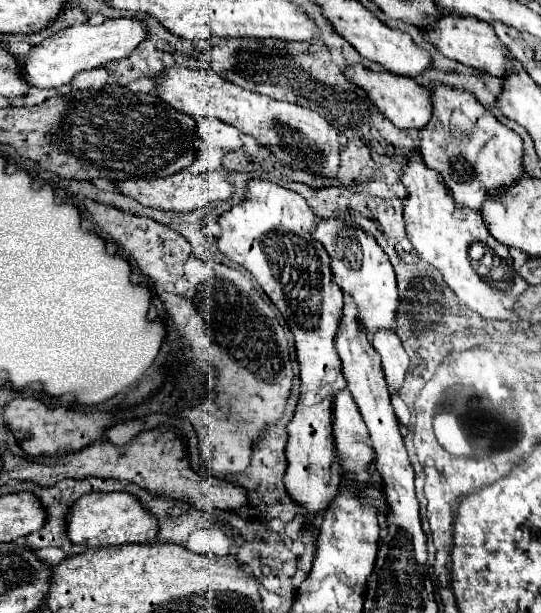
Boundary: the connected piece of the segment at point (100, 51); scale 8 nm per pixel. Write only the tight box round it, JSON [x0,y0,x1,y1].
[17,19,147,89]

